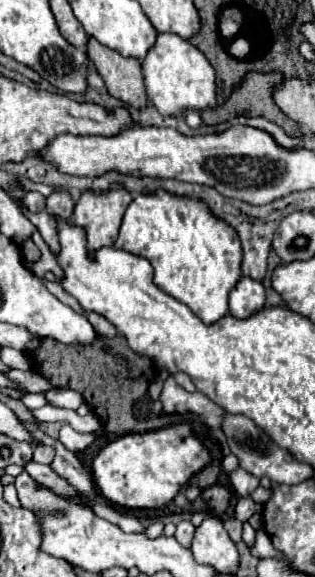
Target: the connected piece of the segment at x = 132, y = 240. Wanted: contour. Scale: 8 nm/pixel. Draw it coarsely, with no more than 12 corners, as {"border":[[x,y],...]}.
{"border":[[137,194],[115,246],[205,324],[229,312],[241,240],[201,198]]}

